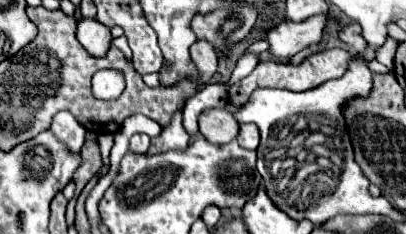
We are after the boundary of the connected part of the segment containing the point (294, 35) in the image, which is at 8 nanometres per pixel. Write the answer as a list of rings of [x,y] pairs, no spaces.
[[[311,16],[303,22],[281,22],[267,34],[271,52],[277,58],[291,58],[303,48],[317,44],[329,16]]]

